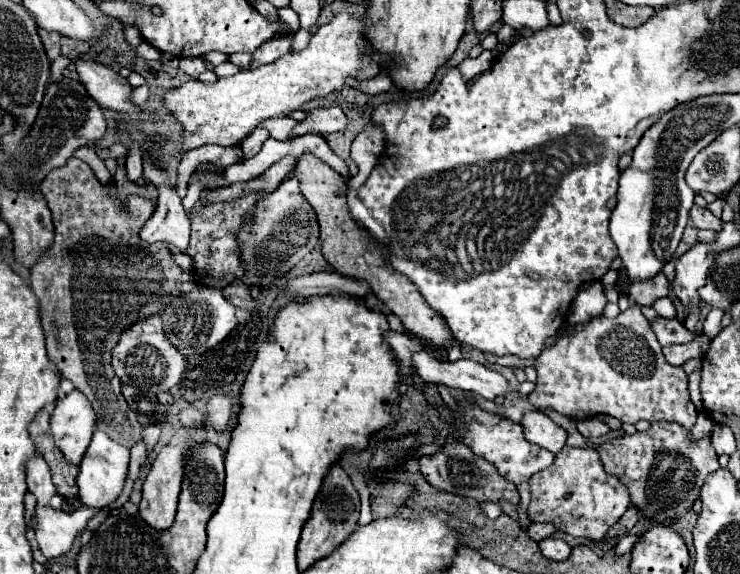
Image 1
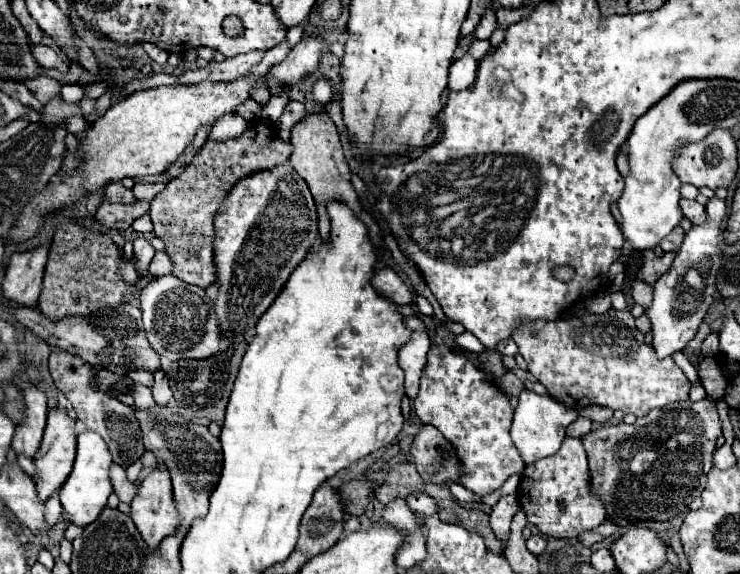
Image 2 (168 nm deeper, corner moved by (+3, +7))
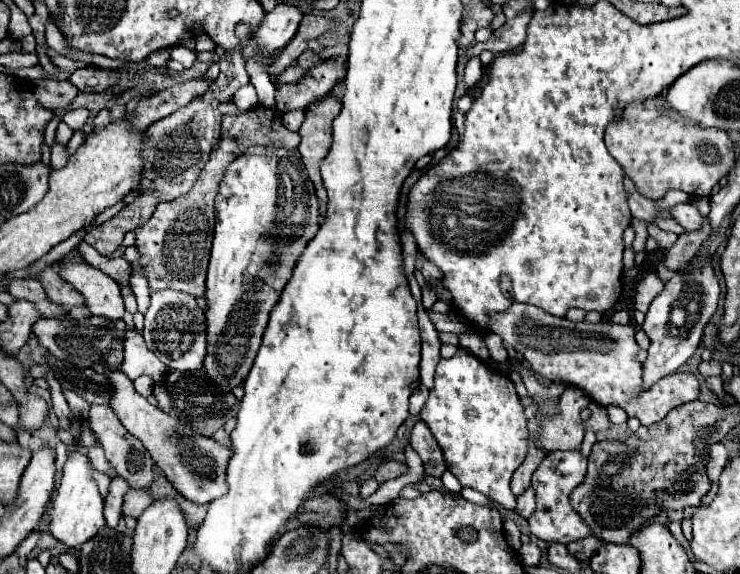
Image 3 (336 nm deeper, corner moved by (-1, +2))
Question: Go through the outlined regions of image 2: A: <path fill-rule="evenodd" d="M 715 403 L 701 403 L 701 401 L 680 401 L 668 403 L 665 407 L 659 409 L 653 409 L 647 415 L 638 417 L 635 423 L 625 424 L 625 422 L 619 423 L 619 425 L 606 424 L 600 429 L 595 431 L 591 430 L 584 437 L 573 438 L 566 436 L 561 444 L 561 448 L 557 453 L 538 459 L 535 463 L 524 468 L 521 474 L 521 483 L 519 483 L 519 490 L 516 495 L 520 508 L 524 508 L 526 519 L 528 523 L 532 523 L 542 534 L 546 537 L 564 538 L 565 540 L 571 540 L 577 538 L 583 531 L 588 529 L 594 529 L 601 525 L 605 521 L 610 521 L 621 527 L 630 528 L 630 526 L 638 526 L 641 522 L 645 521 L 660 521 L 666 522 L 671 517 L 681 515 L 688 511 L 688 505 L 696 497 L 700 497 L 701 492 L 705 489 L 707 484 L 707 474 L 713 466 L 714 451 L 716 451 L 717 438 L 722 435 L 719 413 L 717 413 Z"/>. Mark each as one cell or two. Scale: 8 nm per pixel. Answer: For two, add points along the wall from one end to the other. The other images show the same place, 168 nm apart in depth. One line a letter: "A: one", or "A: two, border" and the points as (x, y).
A: two, border (580, 438), (579, 440), (583, 445), (587, 458), (589, 489), (602, 503), (606, 520)

